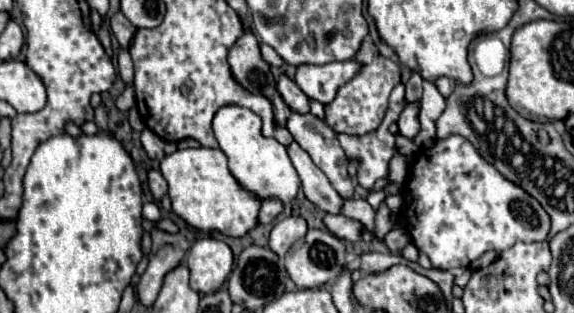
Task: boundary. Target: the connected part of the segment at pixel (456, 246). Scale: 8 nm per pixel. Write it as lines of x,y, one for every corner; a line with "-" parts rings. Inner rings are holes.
461,135
437,139
433,147
417,153
403,193
403,217
411,243
431,259
435,269
467,267
485,251
501,253
517,241
547,241
551,229
551,219
541,203
509,179
503,179
475,151
475,145

